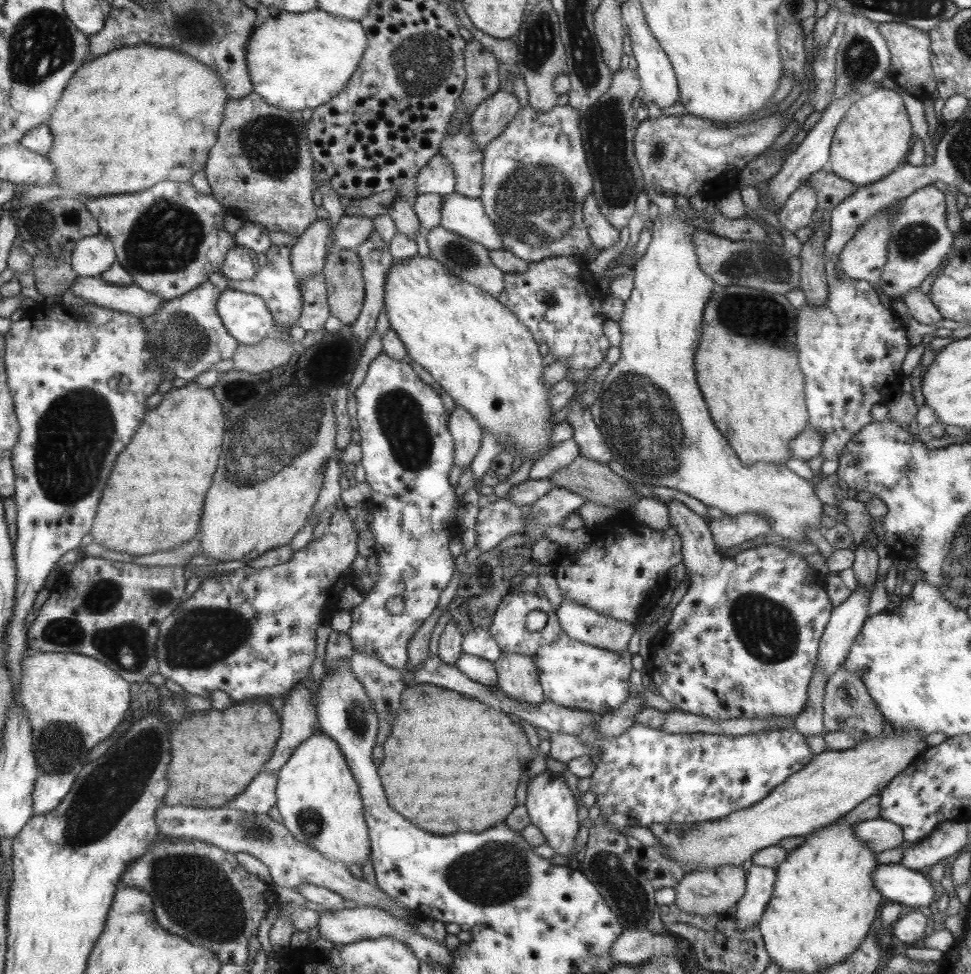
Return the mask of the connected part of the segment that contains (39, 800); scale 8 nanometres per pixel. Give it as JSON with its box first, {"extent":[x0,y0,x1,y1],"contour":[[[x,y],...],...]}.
{"extent":[34,770,77,813],"contour":[[[77,770],[67,774],[40,774],[34,790],[34,813],[53,812],[71,792],[77,778]]]}

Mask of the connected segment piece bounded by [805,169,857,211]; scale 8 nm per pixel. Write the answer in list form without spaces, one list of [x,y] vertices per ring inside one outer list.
[[[822,169],[810,174],[805,180],[817,195],[816,208],[820,211],[835,208],[841,201],[845,200],[850,194],[856,191],[856,185],[852,182],[839,178],[832,172]]]

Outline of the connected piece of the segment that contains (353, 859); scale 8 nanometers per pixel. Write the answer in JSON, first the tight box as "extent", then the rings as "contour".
{"extent":[276,732,371,869],"contour":[[[314,732],[291,753],[276,775],[276,808],[293,838],[347,869],[352,864],[361,867],[369,860],[371,842],[363,799],[343,751],[332,738]]]}

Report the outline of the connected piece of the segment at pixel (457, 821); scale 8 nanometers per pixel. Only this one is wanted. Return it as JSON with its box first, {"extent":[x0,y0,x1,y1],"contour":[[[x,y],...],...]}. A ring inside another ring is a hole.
{"extent":[377,683,533,834],"contour":[[[415,683],[400,692],[397,722],[393,722],[391,734],[383,742],[383,760],[377,772],[389,806],[405,820],[417,822],[421,830],[429,830],[431,834],[481,832],[505,820],[512,812],[517,780],[532,759],[533,752],[527,746],[525,734],[503,711],[444,687]],[[433,704],[439,704],[443,712],[429,712]]]}

